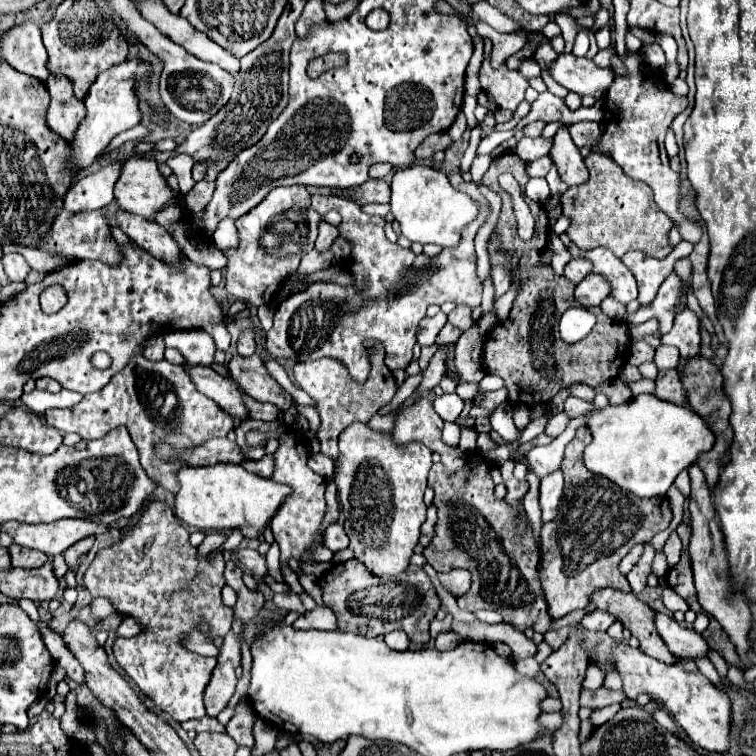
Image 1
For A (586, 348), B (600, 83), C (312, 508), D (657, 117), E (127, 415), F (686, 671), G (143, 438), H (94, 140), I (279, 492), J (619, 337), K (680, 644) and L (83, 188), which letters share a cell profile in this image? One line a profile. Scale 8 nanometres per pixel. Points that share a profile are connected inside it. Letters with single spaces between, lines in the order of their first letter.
A J
B
C
D
E G
F
H
I
K
L

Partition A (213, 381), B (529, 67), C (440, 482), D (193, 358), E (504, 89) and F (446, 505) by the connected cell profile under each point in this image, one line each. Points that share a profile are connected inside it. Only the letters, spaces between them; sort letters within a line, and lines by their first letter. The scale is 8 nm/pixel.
A
B
C F
D
E

